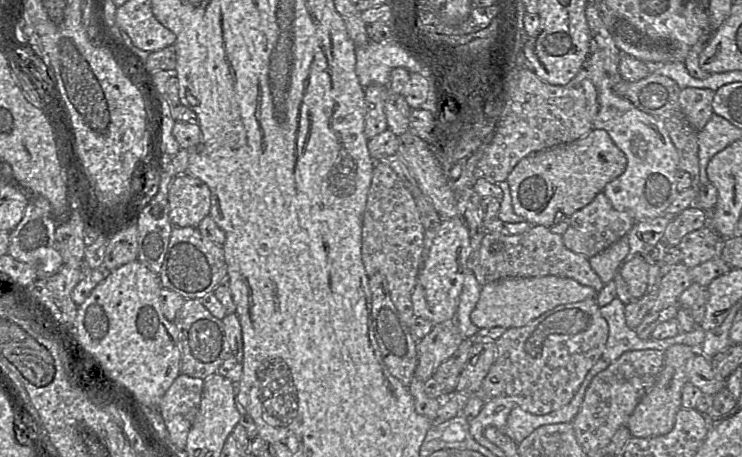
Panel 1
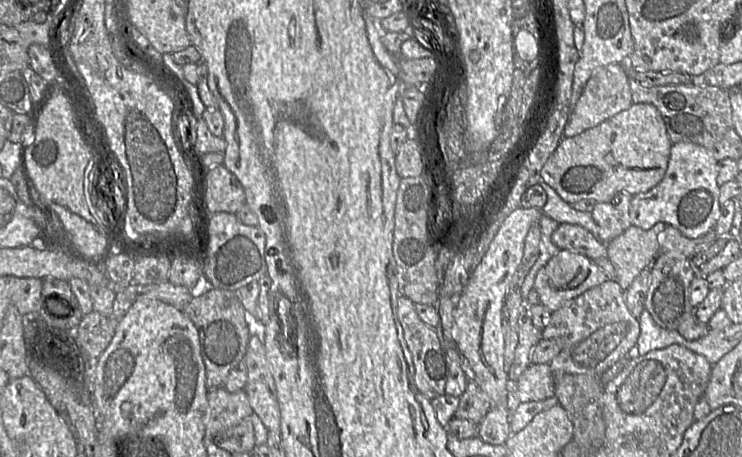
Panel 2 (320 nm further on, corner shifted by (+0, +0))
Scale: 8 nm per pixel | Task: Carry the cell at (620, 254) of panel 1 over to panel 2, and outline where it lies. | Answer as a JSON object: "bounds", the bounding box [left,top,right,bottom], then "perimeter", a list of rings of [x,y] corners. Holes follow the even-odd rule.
{"bounds":[607,223,667,291],"perimeter":[[[657,223],[649,230],[642,230],[630,226],[620,236],[607,244],[608,258],[616,272],[616,282],[623,291],[626,291],[634,279],[646,268],[650,268],[659,253],[659,245],[662,235],[667,228],[665,223]]]}

